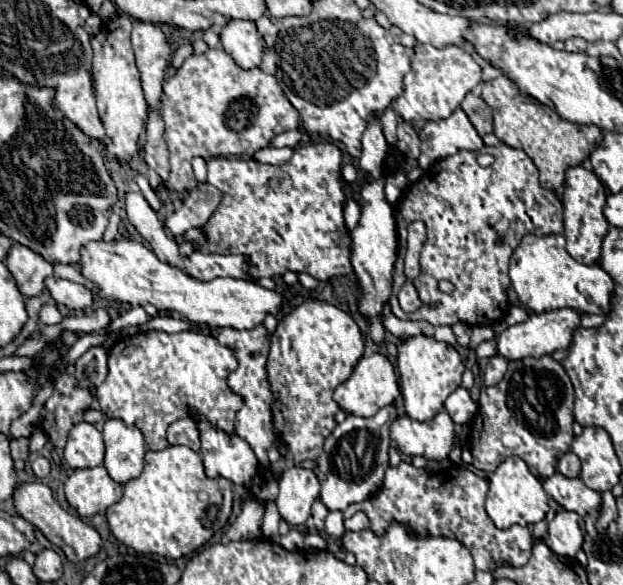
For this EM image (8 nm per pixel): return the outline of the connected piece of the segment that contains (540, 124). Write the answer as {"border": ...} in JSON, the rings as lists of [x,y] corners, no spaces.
{"border":[[[498,76],[482,86],[484,102],[494,110],[494,134],[508,146],[524,150],[540,170],[540,184],[548,190],[556,190],[566,182],[566,170],[580,166],[596,146],[602,144],[602,130],[596,126],[578,126],[562,120],[552,108],[540,104],[528,94],[522,94],[508,76]]]}

